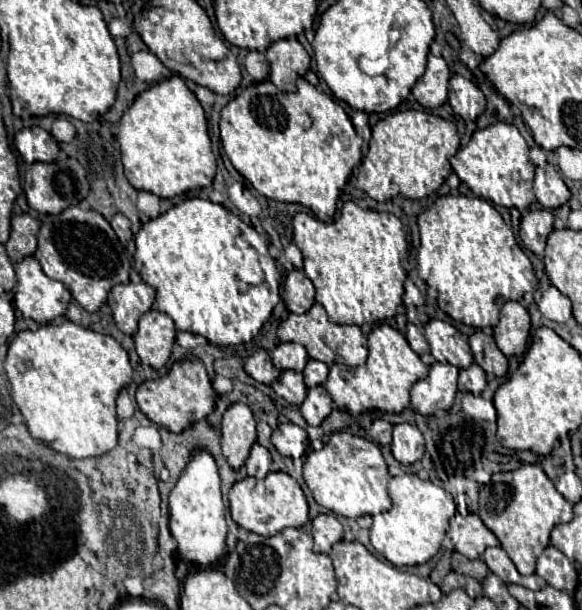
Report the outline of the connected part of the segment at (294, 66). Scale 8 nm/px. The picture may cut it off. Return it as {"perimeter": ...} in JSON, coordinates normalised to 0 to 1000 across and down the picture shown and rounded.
{"perimeter":[[[485,64],[457,80],[464,103],[464,133],[485,149],[505,149],[509,130],[533,110],[533,90],[509,64]]]}

